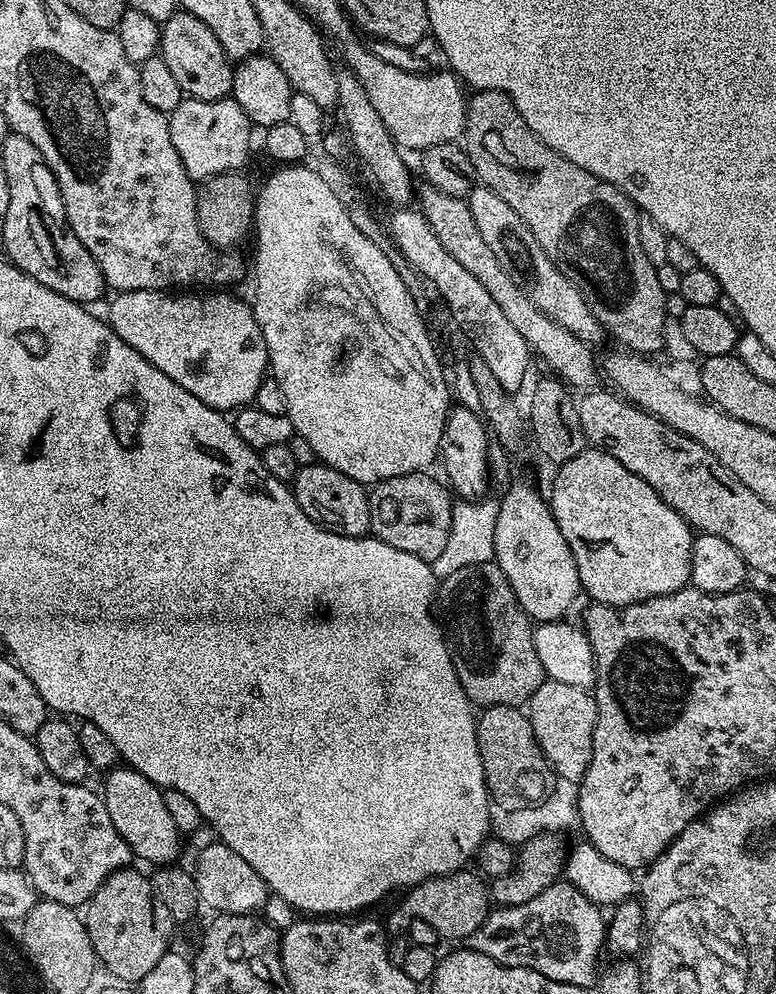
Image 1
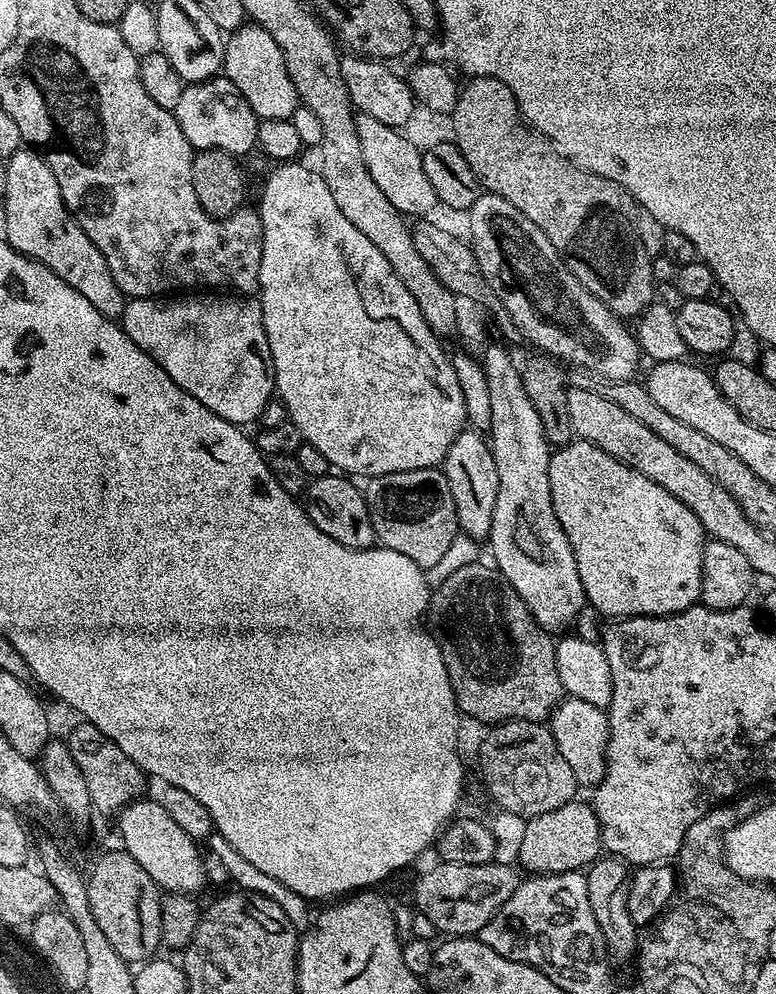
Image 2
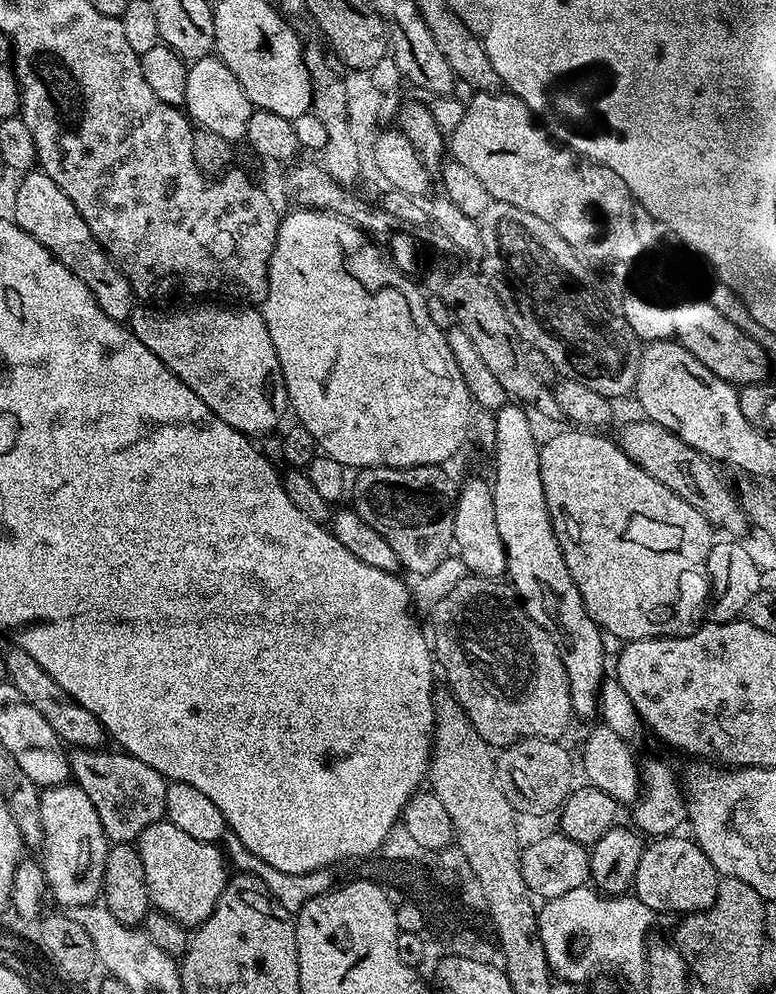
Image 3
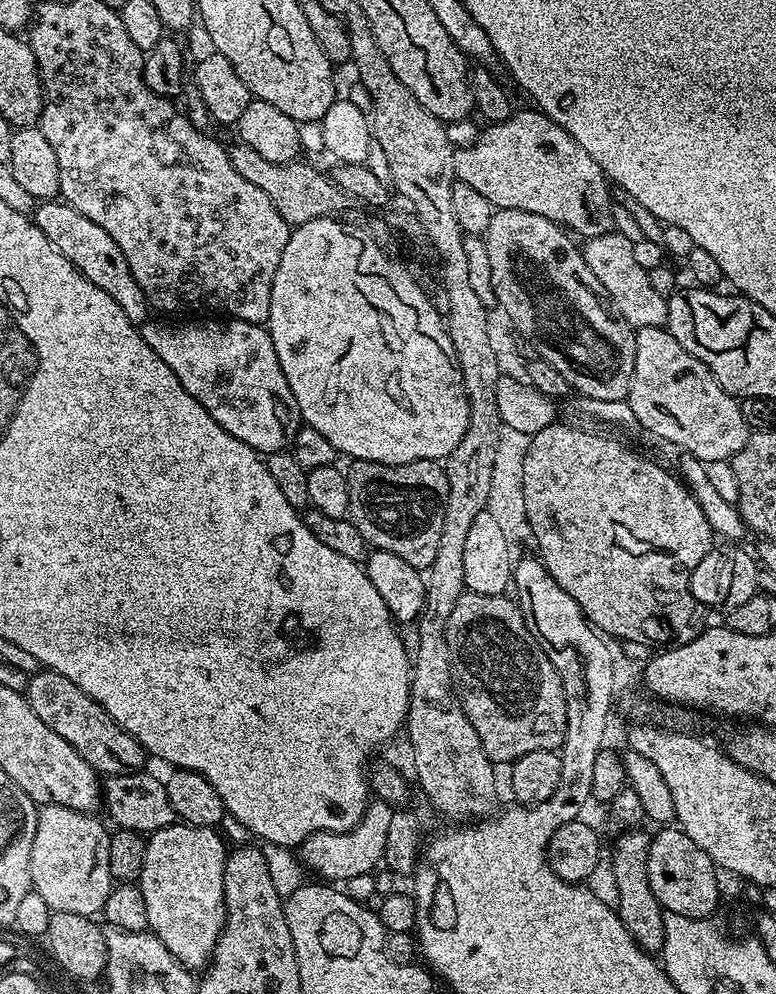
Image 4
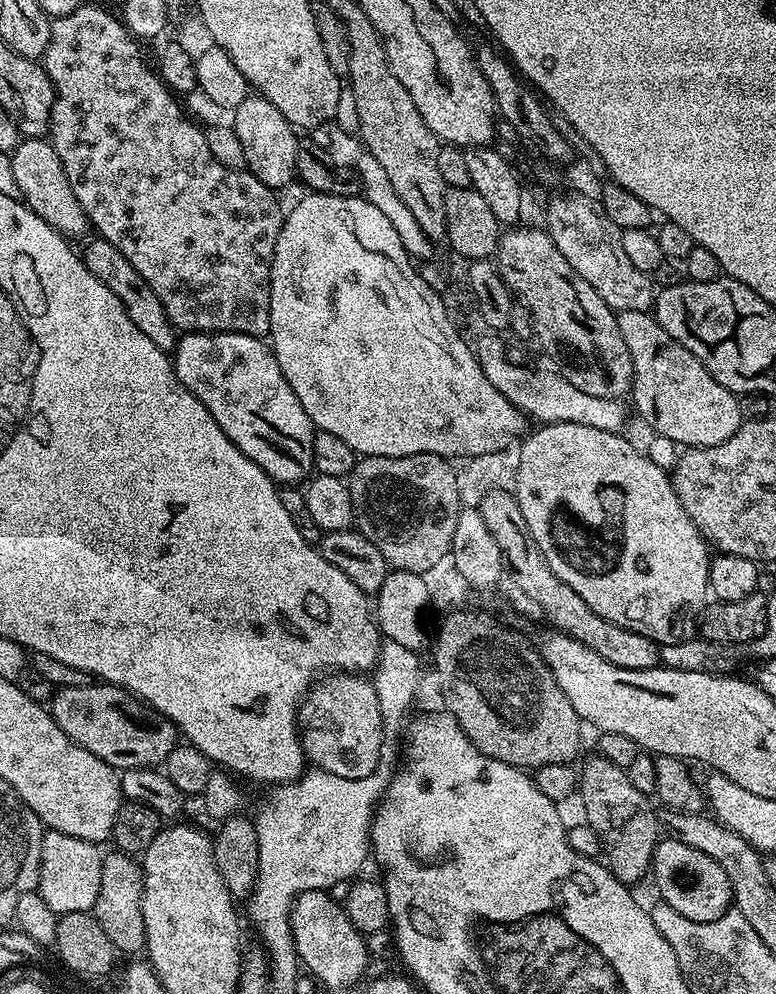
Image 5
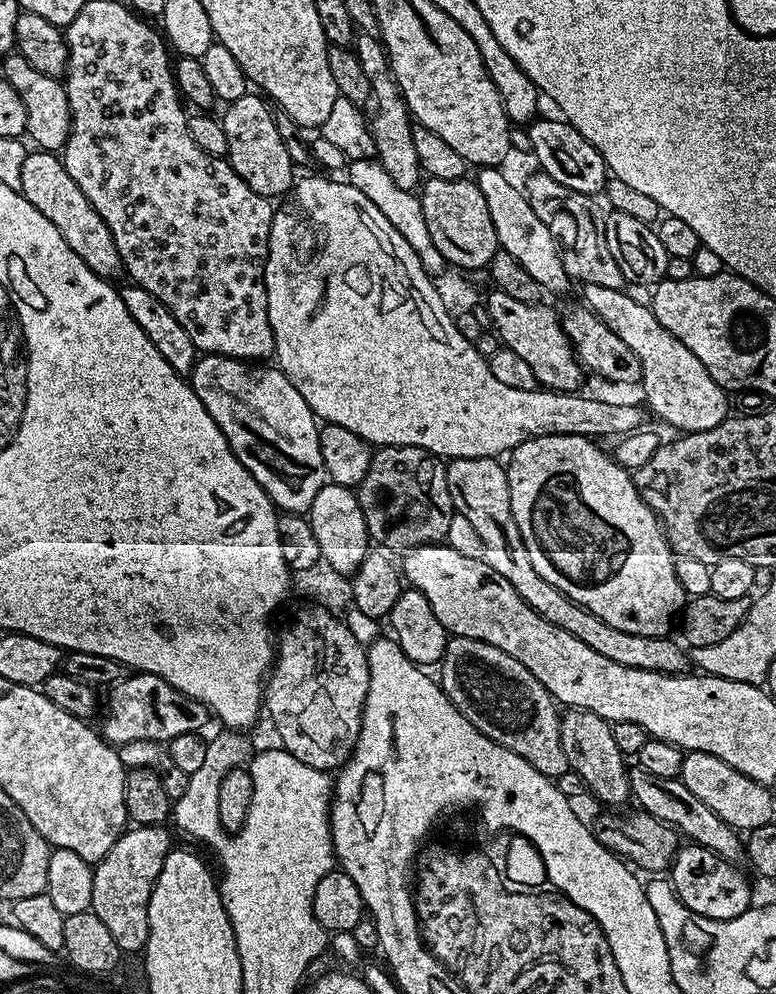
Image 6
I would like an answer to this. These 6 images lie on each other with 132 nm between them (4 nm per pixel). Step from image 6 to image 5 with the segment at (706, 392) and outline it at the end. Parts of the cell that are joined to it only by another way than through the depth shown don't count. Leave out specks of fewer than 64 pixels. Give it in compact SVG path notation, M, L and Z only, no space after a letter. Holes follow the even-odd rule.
M626 310L617 315L616 321L618 330L622 330L622 342L626 342L626 350L630 350L632 359L630 400L636 403L641 418L653 428L651 431L655 435L670 438L677 446L683 446L685 449L709 448L726 442L726 438L730 438L739 430L742 417L737 393L718 383L708 373L706 366L702 366L702 362L698 362L698 358L694 358L694 354L686 350L686 346L670 338L670 334L662 330L651 311Z

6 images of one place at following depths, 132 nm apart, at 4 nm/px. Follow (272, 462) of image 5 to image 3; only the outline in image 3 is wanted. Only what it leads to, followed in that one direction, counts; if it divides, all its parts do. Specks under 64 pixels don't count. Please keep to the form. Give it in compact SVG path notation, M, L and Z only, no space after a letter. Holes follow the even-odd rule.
M220 302L189 304L189 308L176 309L137 306L130 321L133 334L222 422L249 438L275 433L290 405L263 311L252 306L223 308Z

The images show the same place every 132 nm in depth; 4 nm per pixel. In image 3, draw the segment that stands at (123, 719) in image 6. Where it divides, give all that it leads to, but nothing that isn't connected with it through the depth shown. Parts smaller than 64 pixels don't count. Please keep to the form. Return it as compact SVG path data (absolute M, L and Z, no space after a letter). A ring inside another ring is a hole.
M15 646L9 647L3 659L8 671L7 683L13 684L18 694L22 694L22 698L30 702L30 706L34 706L34 710L38 710L38 714L42 714L46 722L50 722L50 730L58 734L61 742L65 745L72 744L73 749L100 750L105 747L106 733L98 718L94 718L94 714L90 714L86 706L82 706L77 700L70 699L66 690L62 690L62 686L58 686L58 682L54 682L54 678L50 678L50 674L46 674L46 670L42 670L42 666L38 666L38 662L34 662L34 658L26 654L26 650Z

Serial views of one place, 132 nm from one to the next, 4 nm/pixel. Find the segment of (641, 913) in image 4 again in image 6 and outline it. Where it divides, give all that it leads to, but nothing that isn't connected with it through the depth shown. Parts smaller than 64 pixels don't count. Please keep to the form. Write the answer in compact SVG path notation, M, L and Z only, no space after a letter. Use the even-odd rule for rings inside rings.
M570 708L561 715L560 737L562 750L566 750L568 767L578 773L580 783L587 791L589 788L604 804L629 803L629 765L624 753L618 750L618 742L614 742L612 724L609 721L584 708Z

